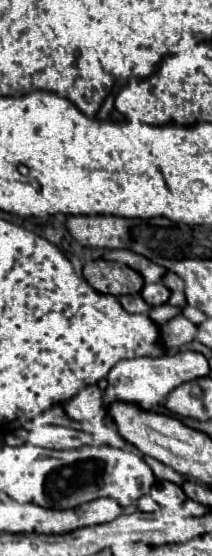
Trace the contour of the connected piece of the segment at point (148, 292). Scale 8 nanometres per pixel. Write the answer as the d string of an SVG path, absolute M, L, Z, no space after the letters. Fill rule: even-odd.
M147 284L141 296L149 306L161 306L169 300L169 290L163 284Z

